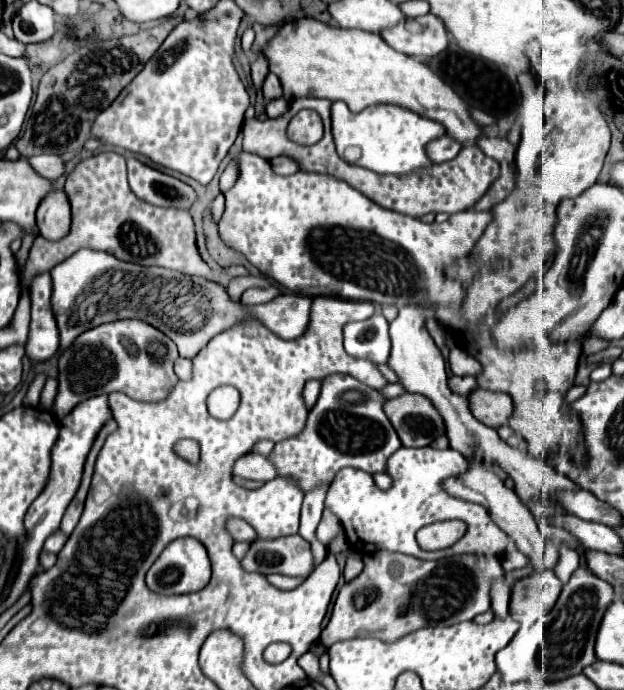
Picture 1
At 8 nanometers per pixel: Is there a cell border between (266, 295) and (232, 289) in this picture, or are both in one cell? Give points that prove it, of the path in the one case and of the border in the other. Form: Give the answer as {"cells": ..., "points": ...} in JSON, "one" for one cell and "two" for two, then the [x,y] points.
{"cells":"two","points":[[241,303],[242,295],[244,294],[244,291],[246,291],[246,289],[268,289],[268,287],[273,286]]}

